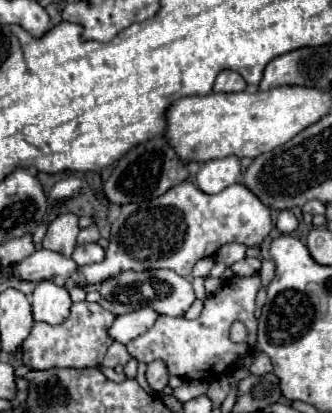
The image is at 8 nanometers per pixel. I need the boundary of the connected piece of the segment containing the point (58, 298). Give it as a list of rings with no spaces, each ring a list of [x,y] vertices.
[[[51,280],[37,284],[33,292],[33,320],[47,324],[61,324],[69,316],[71,298],[65,288]]]

